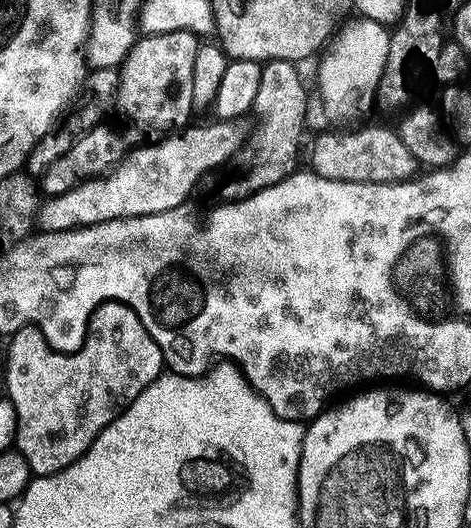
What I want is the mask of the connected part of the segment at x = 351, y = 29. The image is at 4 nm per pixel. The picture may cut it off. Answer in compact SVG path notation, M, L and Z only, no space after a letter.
M361 16L347 21L339 29L321 59L318 72L318 94L331 117L352 120L375 109L379 82L391 48L390 35L387 27Z

